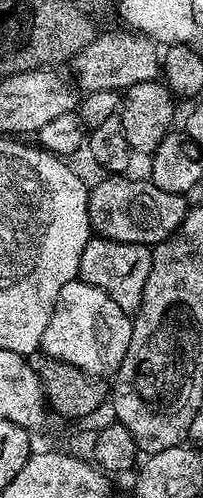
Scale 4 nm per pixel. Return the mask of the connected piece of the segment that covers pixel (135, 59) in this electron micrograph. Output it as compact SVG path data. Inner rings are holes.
M125 31L126 33L99 32L72 59L74 65L73 80L83 94L116 89L125 91L136 83L157 81L160 77L160 49L144 33Z

